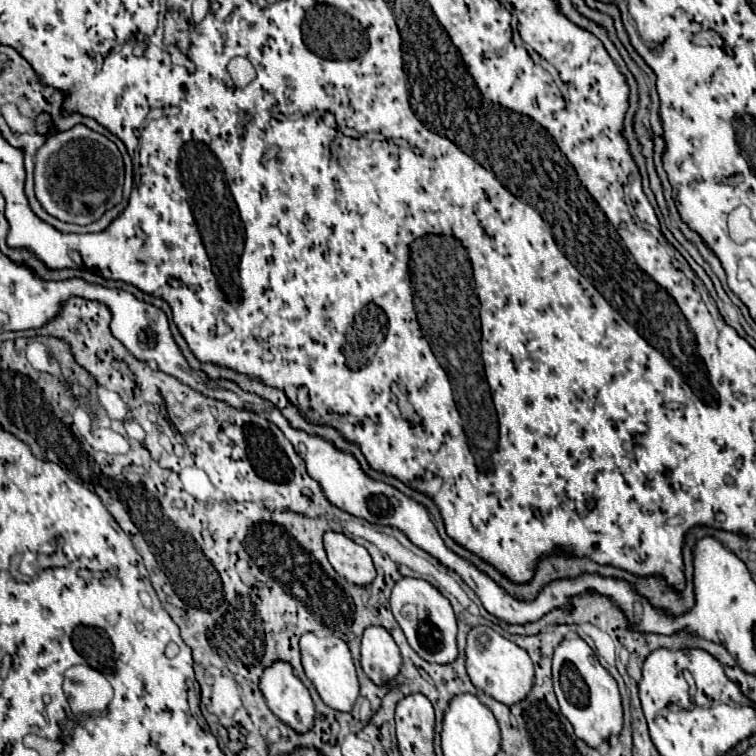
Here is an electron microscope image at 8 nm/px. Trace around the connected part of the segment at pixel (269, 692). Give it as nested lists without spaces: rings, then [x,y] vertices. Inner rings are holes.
[[[277,661],[261,679],[261,691],[267,699],[267,707],[289,725],[295,733],[307,733],[313,729],[315,707],[307,687],[293,675],[289,663]]]

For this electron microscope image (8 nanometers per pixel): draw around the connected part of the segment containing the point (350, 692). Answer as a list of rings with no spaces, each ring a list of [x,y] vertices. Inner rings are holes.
[[[307,633],[301,637],[301,659],[303,659],[305,675],[315,685],[323,703],[335,711],[343,711],[343,713],[351,711],[359,695],[359,681],[347,643],[335,637],[317,637],[313,633]]]

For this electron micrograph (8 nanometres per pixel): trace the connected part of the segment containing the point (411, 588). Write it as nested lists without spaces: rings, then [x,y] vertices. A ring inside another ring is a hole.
[[[403,577],[399,583],[395,583],[393,591],[391,591],[391,611],[399,623],[399,627],[403,629],[409,645],[413,647],[413,651],[429,661],[429,663],[437,663],[437,665],[449,665],[457,659],[457,621],[451,609],[451,603],[427,581],[423,579],[411,579],[411,577]],[[411,603],[415,607],[415,615],[403,615],[403,605]]]

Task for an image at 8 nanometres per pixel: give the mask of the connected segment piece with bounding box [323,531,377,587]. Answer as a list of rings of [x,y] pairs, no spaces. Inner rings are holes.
[[[329,531],[323,539],[329,563],[333,569],[347,581],[359,581],[361,587],[367,587],[375,579],[375,567],[371,555],[365,547],[357,545],[343,533]]]

